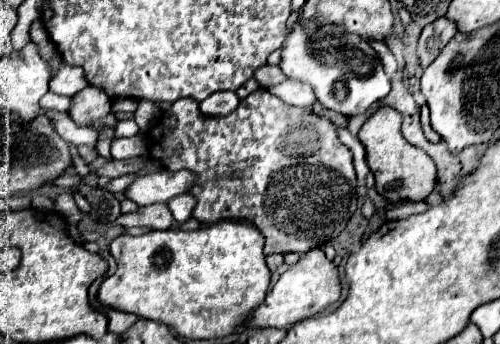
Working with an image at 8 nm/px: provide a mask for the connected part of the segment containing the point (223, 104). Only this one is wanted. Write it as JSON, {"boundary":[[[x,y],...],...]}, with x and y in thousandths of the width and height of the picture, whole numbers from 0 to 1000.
{"boundary":[[[428,267],[404,297],[404,326],[416,337],[448,337],[476,314],[480,291],[472,267]]]}

